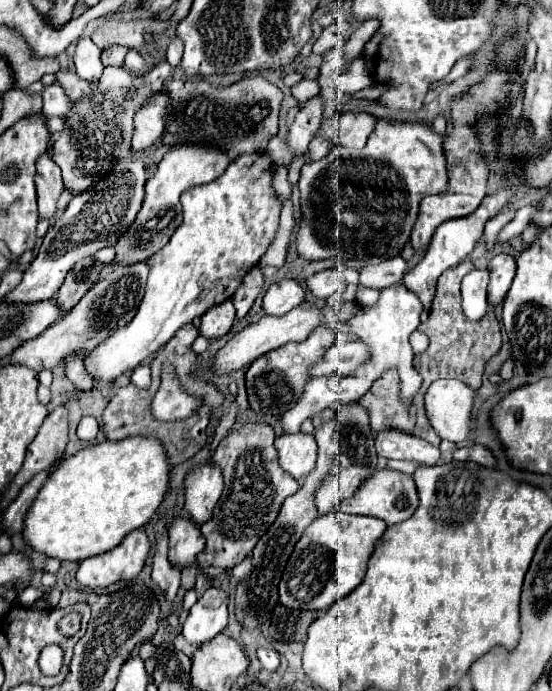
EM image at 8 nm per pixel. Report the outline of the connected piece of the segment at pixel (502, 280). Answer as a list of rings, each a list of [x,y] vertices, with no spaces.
[[[501,253],[499,257],[493,257],[489,263],[491,283],[489,283],[489,301],[491,305],[497,305],[503,301],[503,297],[509,291],[509,285],[515,277],[515,257]]]

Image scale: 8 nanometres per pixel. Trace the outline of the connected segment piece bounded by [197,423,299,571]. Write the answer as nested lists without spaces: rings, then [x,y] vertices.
[[[255,423],[233,429],[229,437],[225,437],[215,449],[211,461],[221,469],[225,489],[211,521],[207,521],[201,529],[207,543],[197,557],[199,567],[221,567],[231,571],[245,555],[255,549],[257,541],[277,519],[281,503],[299,491],[299,483],[279,467],[273,439],[273,427]]]

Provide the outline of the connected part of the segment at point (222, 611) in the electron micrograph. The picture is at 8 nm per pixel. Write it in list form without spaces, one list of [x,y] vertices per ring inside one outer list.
[[[207,589],[203,597],[191,607],[187,621],[183,623],[181,633],[185,631],[185,639],[199,647],[211,641],[227,627],[227,595],[223,589]]]

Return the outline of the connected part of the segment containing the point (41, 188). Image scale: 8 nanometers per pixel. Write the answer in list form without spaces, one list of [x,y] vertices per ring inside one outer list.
[[[49,155],[39,157],[37,161],[37,197],[39,197],[39,219],[47,219],[49,225],[57,221],[57,201],[63,193],[61,169],[51,161]]]

